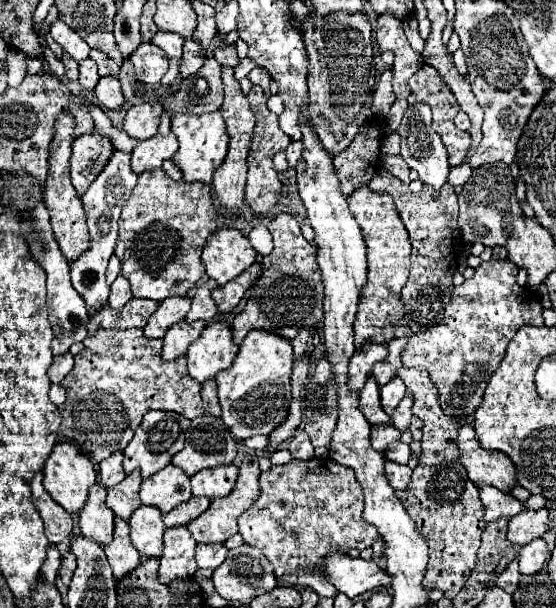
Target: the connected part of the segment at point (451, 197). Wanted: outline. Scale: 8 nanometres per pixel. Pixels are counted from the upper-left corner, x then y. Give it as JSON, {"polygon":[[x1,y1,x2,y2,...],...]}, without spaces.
{"polygon":[[377,170,369,182,369,188,375,190,375,192,381,192,381,194,391,194,393,196,393,202,397,206,397,212,411,236,411,246,413,246,413,252,411,252,411,274,409,274,409,280,407,284,403,286,403,302,405,302,405,310,407,310,407,318,409,318,409,326,415,328,415,332,419,328,427,328,427,326,435,326,443,320,443,312,447,308,447,304,451,302,451,296,453,296,453,274,457,270,457,254,461,250,461,232,459,232,459,226,457,226,457,194,453,192,453,186,447,184,447,188,441,188,439,192,425,186,419,194,413,194,409,190,409,186,401,180,397,180,395,176,391,176,389,172,385,170]]}

